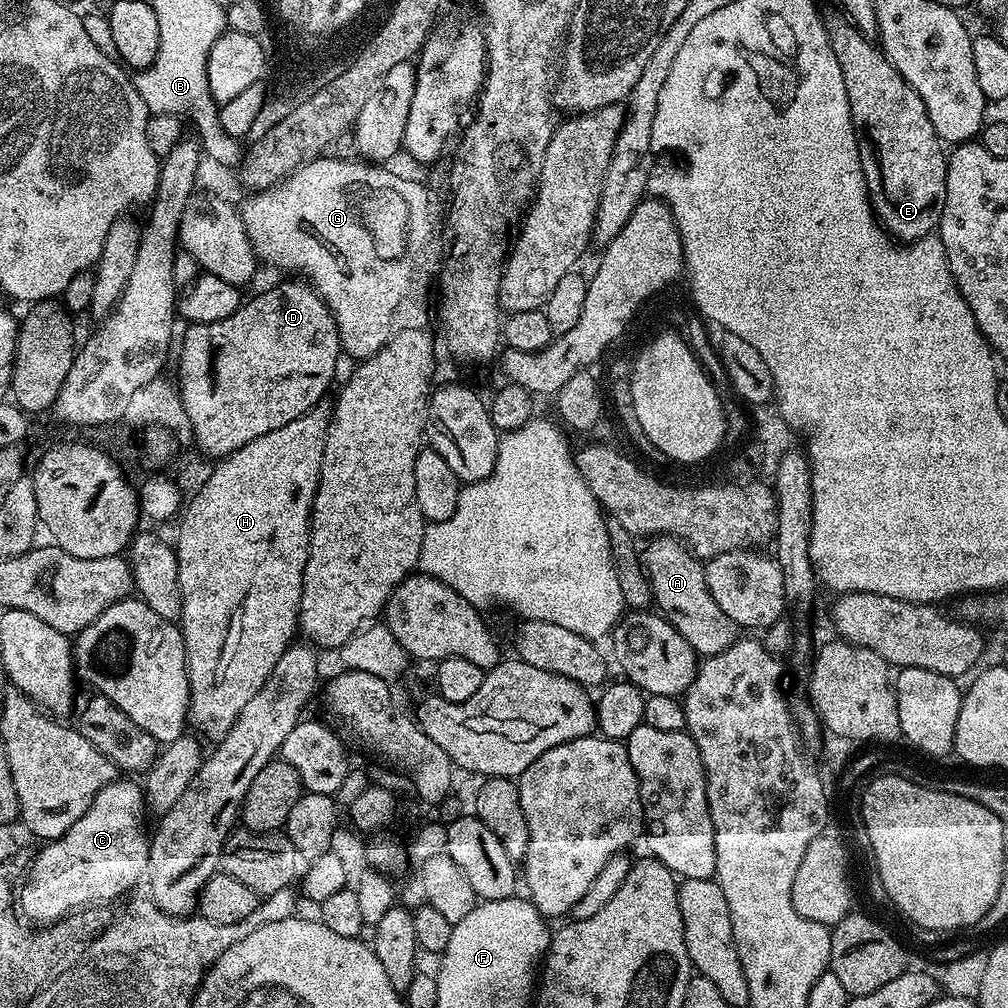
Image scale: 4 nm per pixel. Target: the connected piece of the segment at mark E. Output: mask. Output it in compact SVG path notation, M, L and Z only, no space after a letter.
M825 15L823 21L824 29L828 35L828 41L830 42L830 50L834 50L834 54L838 58L838 66L842 70L842 82L846 82L846 94L850 102L850 114L852 115L854 126L856 127L856 141L860 147L860 161L862 162L862 170L864 171L866 186L868 187L868 199L872 201L873 213L884 228L884 231L892 237L893 241L919 242L923 236L937 231L940 219L942 218L942 206L946 202L946 170L948 169L948 156L946 155L945 145L942 143L940 135L934 130L934 126L926 114L926 106L922 102L922 98L918 98L918 94L908 85L906 78L902 78L902 74L898 74L896 67L884 57L883 51L881 51L869 37L863 36L863 34L852 25L851 20L845 18L843 15Z

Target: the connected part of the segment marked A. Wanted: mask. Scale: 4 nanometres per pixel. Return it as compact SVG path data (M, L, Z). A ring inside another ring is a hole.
M657 536L649 539L642 548L642 561L651 588L651 599L665 620L672 624L690 644L697 657L707 658L722 654L742 638L742 629L718 607L718 602L710 598L710 590L704 581L704 564L680 540L672 536Z

